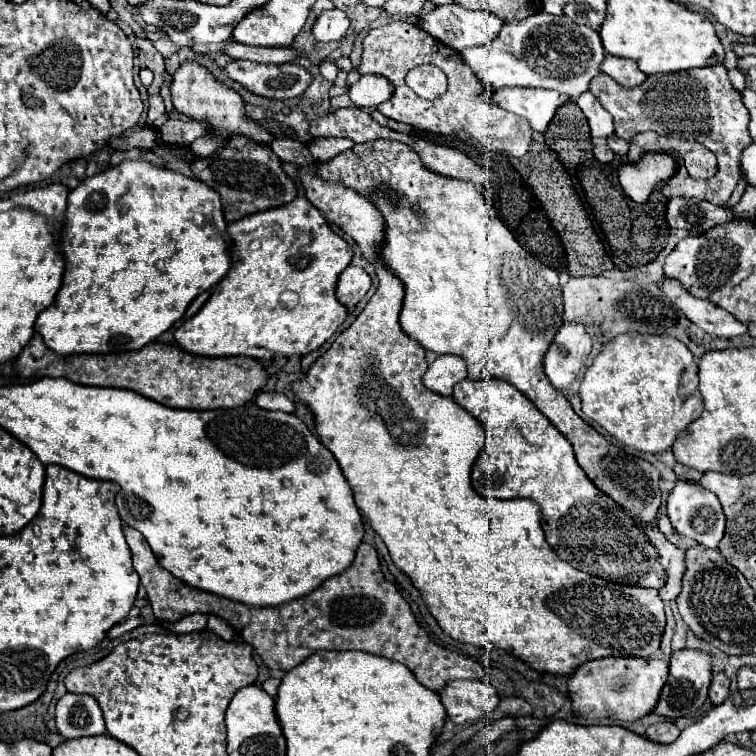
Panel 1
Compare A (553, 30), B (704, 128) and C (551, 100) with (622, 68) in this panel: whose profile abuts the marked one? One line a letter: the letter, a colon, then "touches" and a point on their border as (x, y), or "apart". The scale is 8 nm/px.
A: touches (602, 63)
B: touches (620, 83)
C: apart

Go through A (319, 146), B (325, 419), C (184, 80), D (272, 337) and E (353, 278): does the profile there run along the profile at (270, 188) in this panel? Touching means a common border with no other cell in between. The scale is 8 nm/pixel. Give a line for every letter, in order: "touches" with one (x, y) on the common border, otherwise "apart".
A: apart
B: touches (273, 152)
C: touches (249, 137)
D: touches (264, 211)
E: apart

